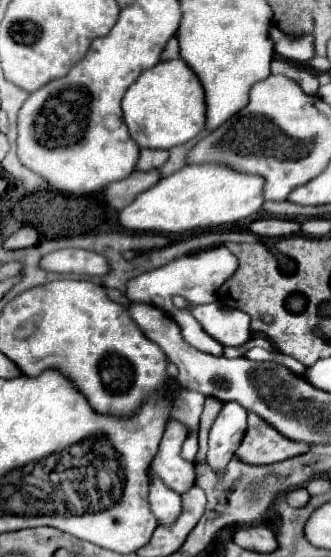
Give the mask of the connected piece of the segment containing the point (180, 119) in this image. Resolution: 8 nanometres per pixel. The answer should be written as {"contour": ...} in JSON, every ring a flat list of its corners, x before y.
{"contour":[[182,59,160,61,142,73,126,91,122,99,122,111,128,131,140,149,170,149,194,139,206,127,204,89,200,87,196,73]]}

